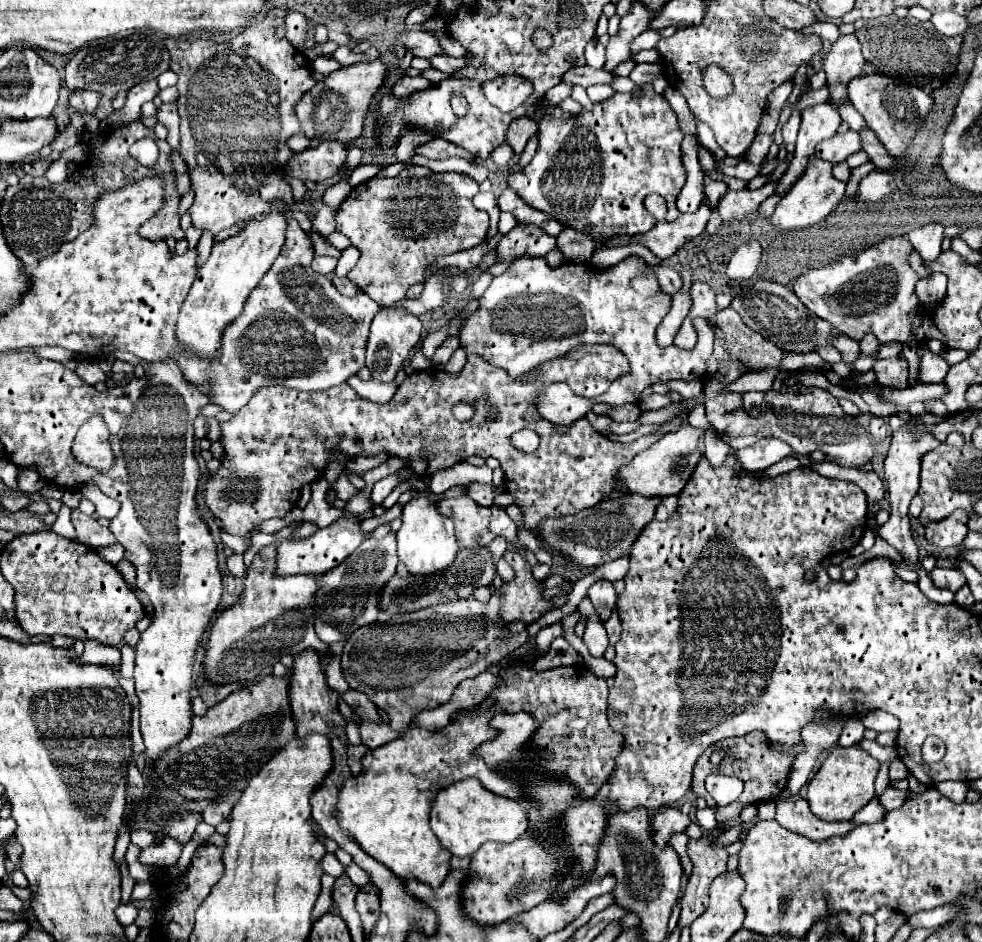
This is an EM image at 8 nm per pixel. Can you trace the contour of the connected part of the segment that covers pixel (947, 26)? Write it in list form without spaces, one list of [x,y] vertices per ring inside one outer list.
[[[936,12],[932,14],[930,22],[936,26],[938,32],[946,34],[946,36],[954,36],[954,34],[964,34],[966,32],[966,18],[954,12]]]

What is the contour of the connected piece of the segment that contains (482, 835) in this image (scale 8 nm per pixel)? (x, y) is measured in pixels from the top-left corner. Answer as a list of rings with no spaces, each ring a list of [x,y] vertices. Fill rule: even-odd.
[[[466,778],[442,788],[436,794],[432,804],[430,828],[448,852],[464,858],[472,856],[488,840],[514,842],[518,836],[522,836],[528,828],[526,804],[486,790],[478,778]]]

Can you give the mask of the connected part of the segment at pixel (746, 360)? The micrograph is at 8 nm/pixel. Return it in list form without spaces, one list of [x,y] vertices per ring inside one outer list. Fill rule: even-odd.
[[[732,308],[718,312],[714,316],[712,324],[714,324],[716,342],[714,342],[714,356],[710,358],[710,368],[706,372],[706,378],[712,378],[712,376],[722,378],[724,376],[728,380],[734,380],[734,378],[742,376],[744,372],[762,370],[762,368],[780,364],[782,350],[778,346],[774,346],[770,340],[766,340],[762,334],[750,330]]]

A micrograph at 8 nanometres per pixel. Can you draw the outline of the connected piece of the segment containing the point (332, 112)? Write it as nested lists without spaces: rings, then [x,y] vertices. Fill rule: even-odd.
[[[382,60],[370,64],[352,64],[342,66],[340,70],[326,76],[326,80],[318,82],[302,100],[296,104],[296,114],[302,124],[302,130],[308,138],[330,138],[352,142],[364,132],[364,118],[370,110],[372,98],[378,90],[384,88],[388,78],[388,66]]]

